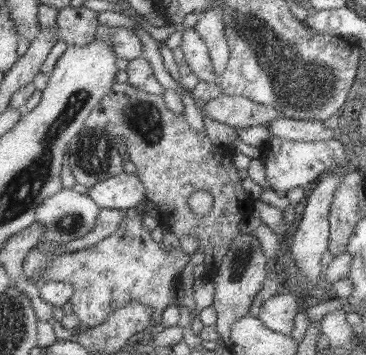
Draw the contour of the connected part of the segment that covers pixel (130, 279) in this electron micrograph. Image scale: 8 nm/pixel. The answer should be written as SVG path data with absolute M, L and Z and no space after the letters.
M128 209L124 212L124 219L114 234L91 247L54 257L48 270L42 274L41 284L49 281L70 283L74 287L74 296L71 298L74 314L79 318L81 324L87 324L89 327L102 324L109 314L116 312L119 308L124 308L133 300L150 306L153 310L152 322L148 327L150 330L156 323L160 324L162 312L173 304L173 294L178 291L178 288L181 288L182 278L180 275L188 264L189 258L188 253L181 250L168 252L159 242L154 241L150 237L150 231L142 223L142 216L137 214L137 210Z

